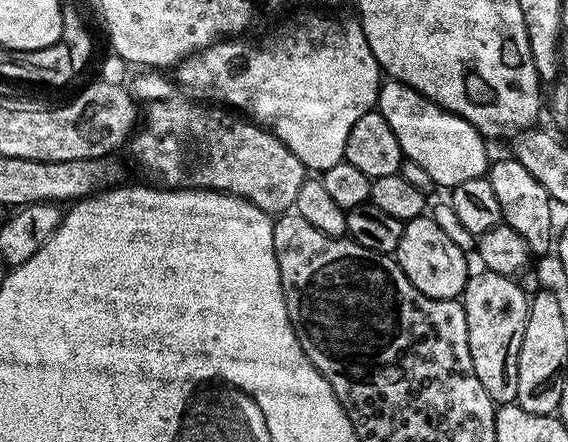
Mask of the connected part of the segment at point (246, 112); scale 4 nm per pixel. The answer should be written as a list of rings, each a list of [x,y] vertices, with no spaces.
[[[308,16],[305,20],[290,25],[285,32],[280,32],[277,36],[262,41],[261,44],[251,44],[250,41],[244,39],[248,38],[225,38],[219,44],[211,44],[201,52],[195,52],[192,56],[181,60],[174,68],[175,83],[197,101],[215,102],[217,105],[227,106],[229,109],[243,114],[247,119],[261,124],[263,128],[277,136],[283,144],[290,146],[290,150],[294,150],[294,154],[298,154],[298,158],[304,163],[305,169],[312,171],[313,168],[316,171],[313,173],[322,174],[326,170],[330,170],[330,166],[341,164],[346,150],[346,138],[350,138],[350,129],[353,128],[354,122],[358,122],[358,118],[362,118],[362,114],[373,111],[377,107],[382,83],[380,63],[374,58],[374,54],[366,42],[366,34],[362,30],[359,19],[339,20],[336,16]]]

